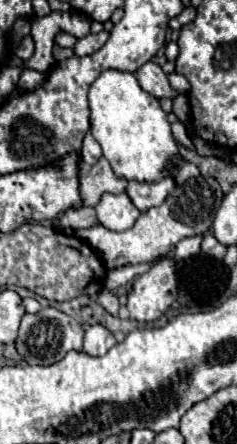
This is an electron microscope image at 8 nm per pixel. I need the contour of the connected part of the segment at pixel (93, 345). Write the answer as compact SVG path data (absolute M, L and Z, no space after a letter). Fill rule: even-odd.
M100 324L88 326L84 334L84 352L90 356L104 356L112 346L116 344L116 338Z

